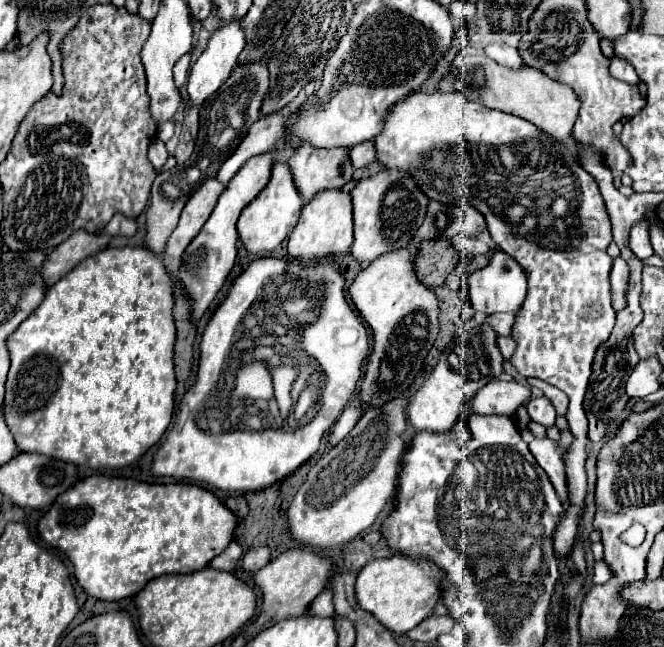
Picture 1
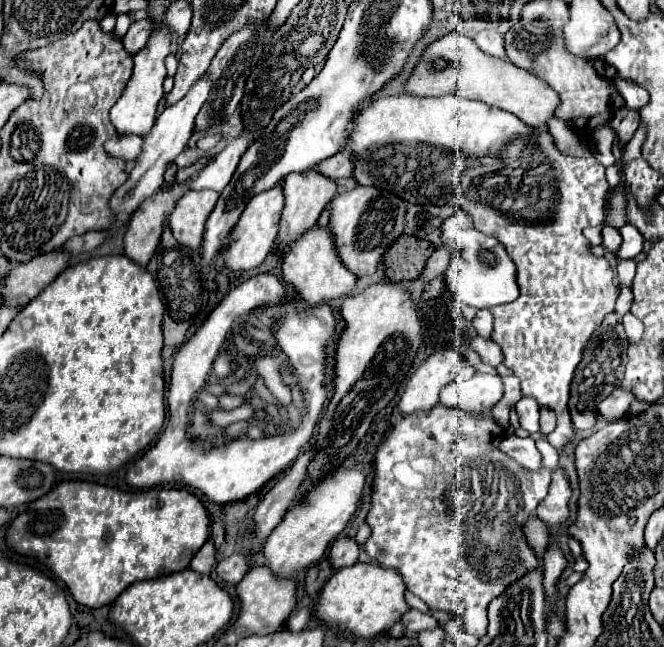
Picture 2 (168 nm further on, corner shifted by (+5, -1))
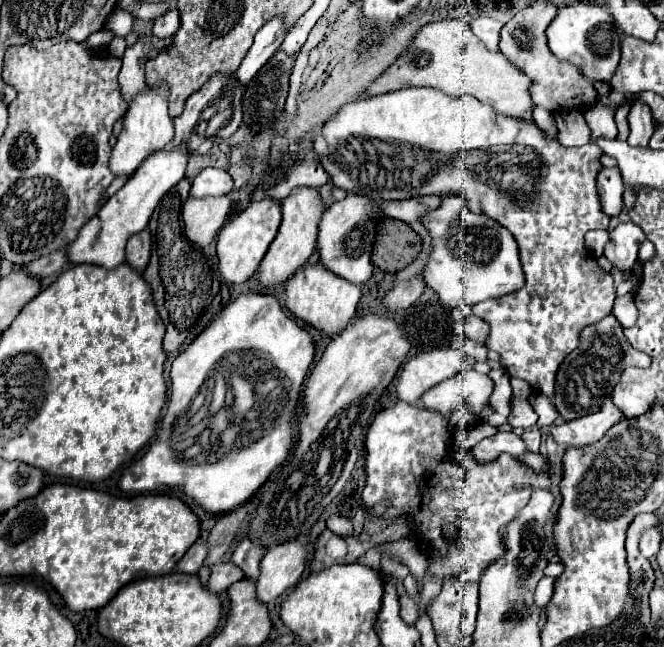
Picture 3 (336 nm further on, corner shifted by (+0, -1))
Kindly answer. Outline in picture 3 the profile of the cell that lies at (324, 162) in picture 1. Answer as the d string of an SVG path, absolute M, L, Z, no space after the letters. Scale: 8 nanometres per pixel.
M295 189L295 193L291 193L291 197L283 201L281 211L283 211L281 229L259 267L259 281L271 289L285 283L311 257L317 243L317 227L319 227L319 217L325 211L325 203L317 189Z

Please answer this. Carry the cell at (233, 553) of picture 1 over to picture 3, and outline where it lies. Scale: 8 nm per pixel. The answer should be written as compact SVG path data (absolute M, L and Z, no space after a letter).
M195 543L187 553L185 553L185 557L177 563L177 571L181 571L181 573L199 573L199 569L203 567L203 563L205 563L205 559L207 559L207 545L203 545L203 543Z

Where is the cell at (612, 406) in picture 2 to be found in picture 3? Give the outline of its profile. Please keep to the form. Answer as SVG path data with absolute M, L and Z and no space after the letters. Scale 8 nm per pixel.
M607 397L597 413L567 421L563 425L553 425L551 435L563 447L581 447L581 445L585 447L599 441L621 419L623 419L623 413L619 413L611 397Z

